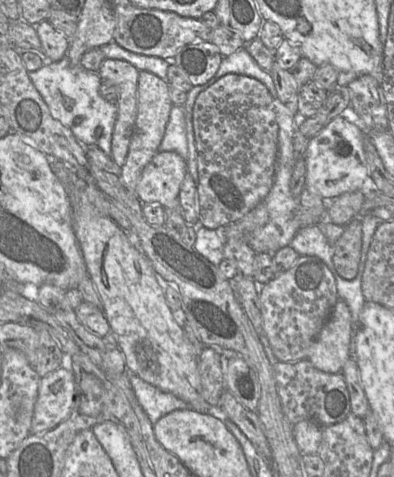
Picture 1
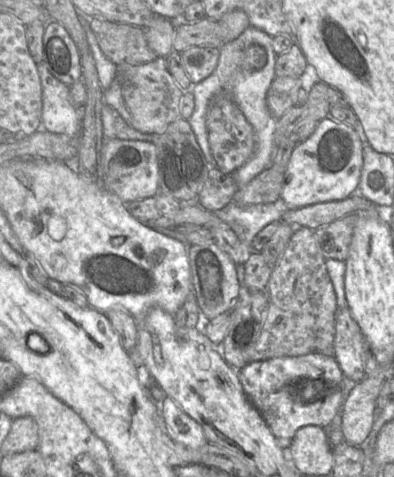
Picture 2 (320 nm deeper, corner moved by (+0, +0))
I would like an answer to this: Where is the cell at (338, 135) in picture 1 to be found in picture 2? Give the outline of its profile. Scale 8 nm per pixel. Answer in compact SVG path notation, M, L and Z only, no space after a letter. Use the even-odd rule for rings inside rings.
M326 117L319 121L310 137L293 149L280 197L290 208L346 199L358 189L362 165L363 142L356 130Z

